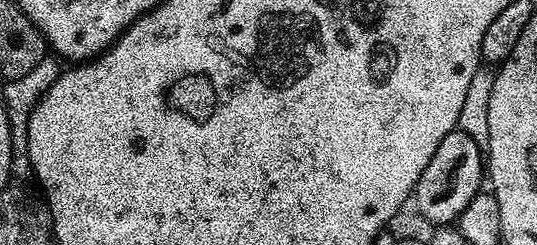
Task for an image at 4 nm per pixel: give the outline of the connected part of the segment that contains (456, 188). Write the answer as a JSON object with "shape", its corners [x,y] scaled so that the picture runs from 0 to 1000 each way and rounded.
{"shape":[[[853,522],[840,531],[821,588],[814,588],[814,620],[806,620],[806,653],[784,702],[784,735],[777,735],[769,804],[782,837],[782,865],[793,898],[812,927],[845,910],[858,865],[866,865],[866,833],[894,788],[903,743],[903,629],[885,584],[881,555]]]}

